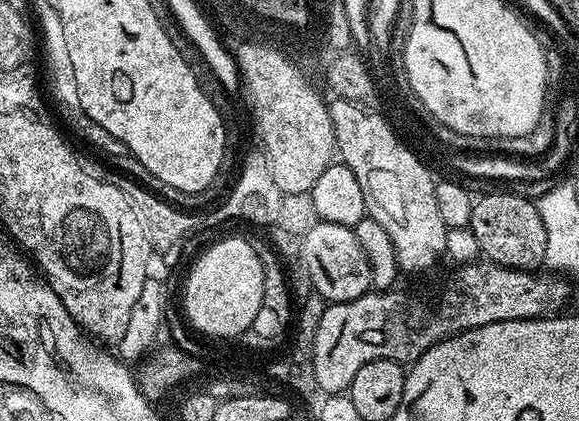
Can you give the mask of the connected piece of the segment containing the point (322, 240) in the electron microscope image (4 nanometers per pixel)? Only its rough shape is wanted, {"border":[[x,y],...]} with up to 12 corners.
{"border":[[354,227],[301,235],[307,279],[328,304],[372,290]]}

